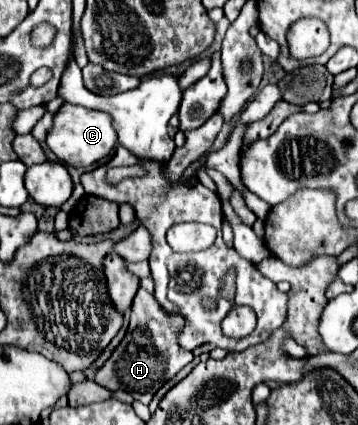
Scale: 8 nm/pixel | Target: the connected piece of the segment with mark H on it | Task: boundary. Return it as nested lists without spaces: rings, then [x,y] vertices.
[[[140,287],[132,303],[128,331],[120,345],[112,351],[110,359],[96,371],[94,381],[110,391],[122,389],[130,393],[136,401],[148,405],[154,393],[168,379],[172,379],[184,365],[192,361],[192,351],[186,351],[178,345],[178,333],[182,327],[184,327],[182,315],[166,313],[154,295]]]

